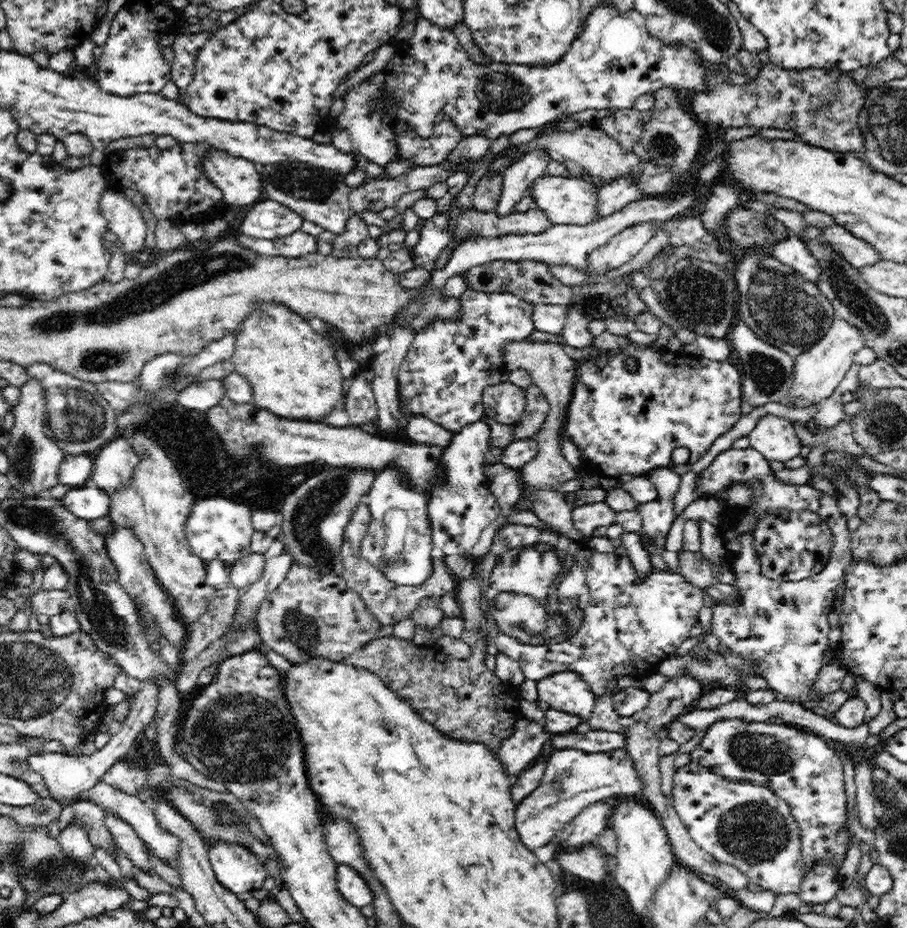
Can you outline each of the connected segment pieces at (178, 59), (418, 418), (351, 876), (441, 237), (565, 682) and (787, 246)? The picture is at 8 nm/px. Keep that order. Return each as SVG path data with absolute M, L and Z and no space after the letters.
M204 30L200 33L185 32L177 34L171 48L174 58L170 62L171 81L178 87L179 95L185 94L194 77L195 62L199 50L208 40L209 32Z
M414 414L407 420L404 432L407 440L411 442L440 446L442 450L448 446L453 434L454 432L446 430L426 416Z
M338 864L336 884L339 893L352 905L361 908L372 902L373 892L366 881L348 864Z
M436 214L428 221L421 221L419 236L411 248L411 257L415 262L415 268L432 270L435 266L438 254L449 243L449 214Z
M573 672L556 673L537 681L538 700L550 705L550 709L578 716L586 721L594 710L594 692L589 684Z
M790 234L787 239L774 243L770 253L811 283L816 284L819 281L821 268L818 266L818 260L810 254L805 241L798 236Z

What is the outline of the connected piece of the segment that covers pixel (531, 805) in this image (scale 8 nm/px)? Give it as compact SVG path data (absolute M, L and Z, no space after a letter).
M575 748L560 749L546 759L546 765L539 787L517 803L515 810L516 832L530 850L552 843L563 826L572 822L587 806L605 801L610 796L639 797L644 788L633 758L626 749L593 753Z

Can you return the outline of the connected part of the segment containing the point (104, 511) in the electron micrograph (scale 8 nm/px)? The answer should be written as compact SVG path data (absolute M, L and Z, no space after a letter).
M87 483L73 487L60 501L74 515L94 521L108 514L111 496L108 491Z

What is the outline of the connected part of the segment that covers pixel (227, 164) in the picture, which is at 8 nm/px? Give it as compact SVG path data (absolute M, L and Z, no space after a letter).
M212 150L204 158L203 170L223 191L223 199L234 210L264 200L263 186L255 164L225 151Z

